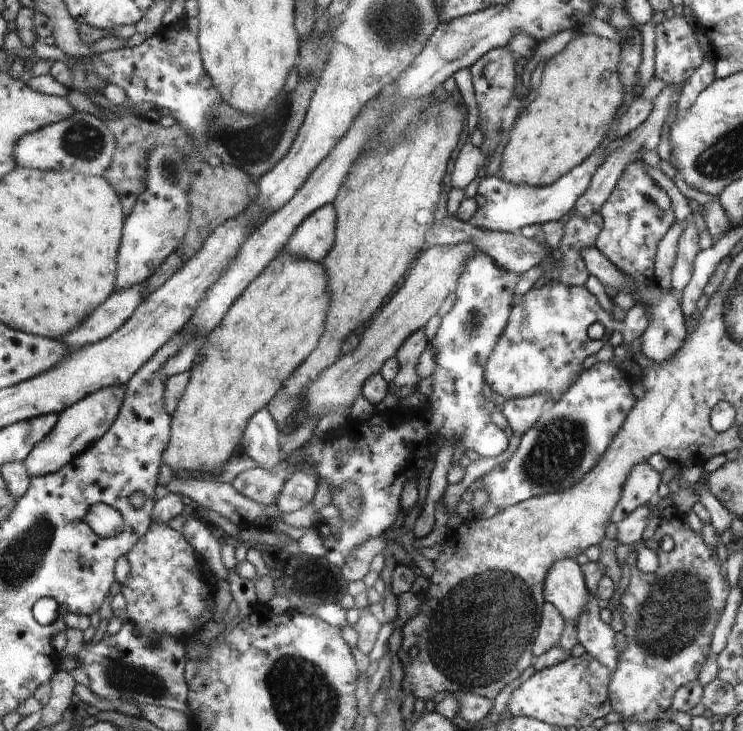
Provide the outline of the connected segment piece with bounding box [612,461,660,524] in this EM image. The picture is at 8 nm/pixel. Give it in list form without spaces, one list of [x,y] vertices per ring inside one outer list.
[[[646,461],[637,465],[623,486],[622,496],[612,514],[612,523],[620,523],[634,510],[644,504],[649,504],[648,500],[654,496],[658,486],[660,486],[660,474],[653,470]]]

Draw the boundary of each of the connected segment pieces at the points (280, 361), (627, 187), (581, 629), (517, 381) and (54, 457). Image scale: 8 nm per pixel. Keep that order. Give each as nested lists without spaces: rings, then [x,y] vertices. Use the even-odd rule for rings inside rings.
[[[287,249],[282,250],[279,257],[244,290],[244,294],[231,307],[222,324],[216,326],[210,336],[205,338],[202,352],[189,370],[184,393],[171,414],[171,439],[164,454],[164,462],[172,469],[173,474],[211,474],[214,468],[222,466],[232,456],[234,448],[240,444],[248,420],[260,408],[266,407],[282,382],[306,358],[311,357],[317,348],[323,337],[324,316],[329,306],[323,264],[302,259],[300,255],[291,254]]]
[[[642,161],[628,164],[599,214],[603,216],[603,231],[595,248],[629,280],[629,288],[620,291],[613,304],[628,311],[639,300],[639,292],[654,276],[656,244],[674,222],[674,204],[667,192],[647,174]]]
[[[590,593],[588,606],[584,614],[575,624],[577,629],[577,642],[580,643],[593,658],[599,660],[608,671],[616,669],[619,652],[614,646],[616,632],[610,625],[606,625],[600,618],[601,608],[594,593]]]
[[[554,279],[553,281],[538,290],[532,288],[528,294],[514,304],[510,322],[486,364],[486,382],[490,385],[491,390],[497,392],[498,396],[504,397],[504,400],[547,393],[553,402],[558,401],[584,372],[582,366],[584,360],[588,356],[596,355],[598,350],[609,344],[609,340],[615,332],[612,313],[605,312],[585,286],[574,287],[564,285],[560,280]],[[593,323],[601,323],[606,329],[601,340],[592,340],[588,337],[588,327]]]
[[[112,386],[96,395],[78,402],[72,409],[61,415],[59,426],[34,450],[25,461],[32,479],[38,476],[47,476],[64,469],[68,464],[75,462],[79,455],[84,455],[90,448],[103,441],[115,423],[119,421],[127,396],[127,386]]]

